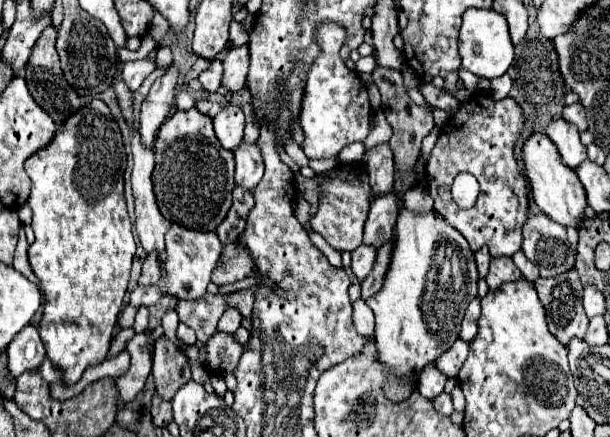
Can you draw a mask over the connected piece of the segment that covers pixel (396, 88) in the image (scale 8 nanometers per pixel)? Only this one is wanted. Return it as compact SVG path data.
M376 67L372 71L372 79L378 85L380 93L382 93L382 109L384 115L392 127L392 139L390 139L390 147L394 151L394 165L396 165L396 173L398 175L412 175L414 165L418 161L420 155L420 147L422 141L430 135L432 131L432 113L422 111L420 107L416 107L410 97L404 95L404 84L401 72L388 69L388 67Z

